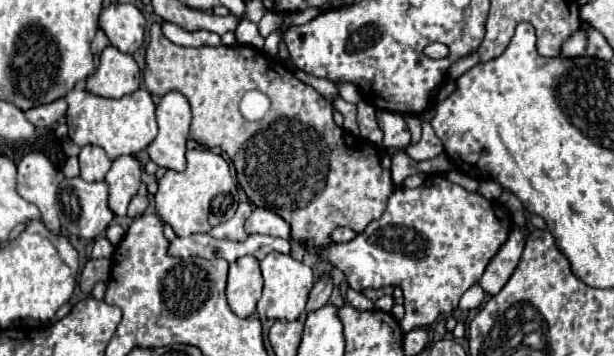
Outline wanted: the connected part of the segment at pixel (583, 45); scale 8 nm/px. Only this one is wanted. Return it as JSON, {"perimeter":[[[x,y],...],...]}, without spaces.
{"perimeter":[[[581,21],[579,25],[579,31],[575,31],[575,35],[571,35],[571,39],[565,39],[563,41],[563,47],[561,47],[561,57],[565,59],[571,59],[571,57],[583,57],[585,55],[585,49],[587,49],[587,23]]]}

